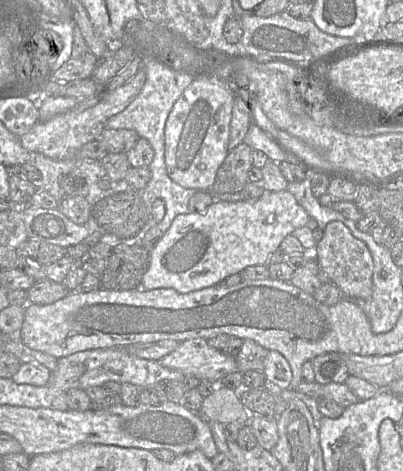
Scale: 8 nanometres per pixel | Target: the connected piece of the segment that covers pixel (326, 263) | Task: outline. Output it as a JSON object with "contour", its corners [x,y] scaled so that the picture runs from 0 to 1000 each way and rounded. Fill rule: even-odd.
{"contour":[[[824,469],[804,486],[801,505],[774,535],[797,577],[831,603],[856,633],[903,639],[918,633],[926,616],[926,546],[908,518],[881,505],[866,484],[844,469]]]}

